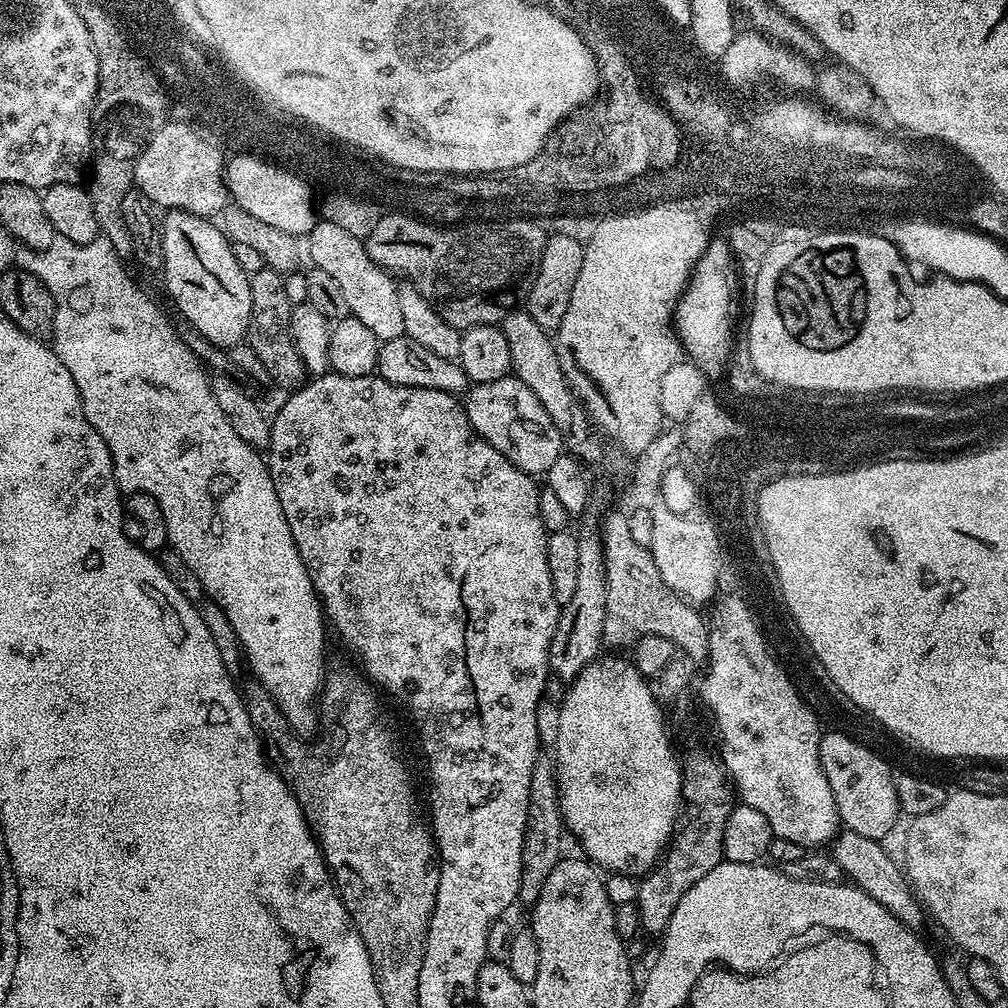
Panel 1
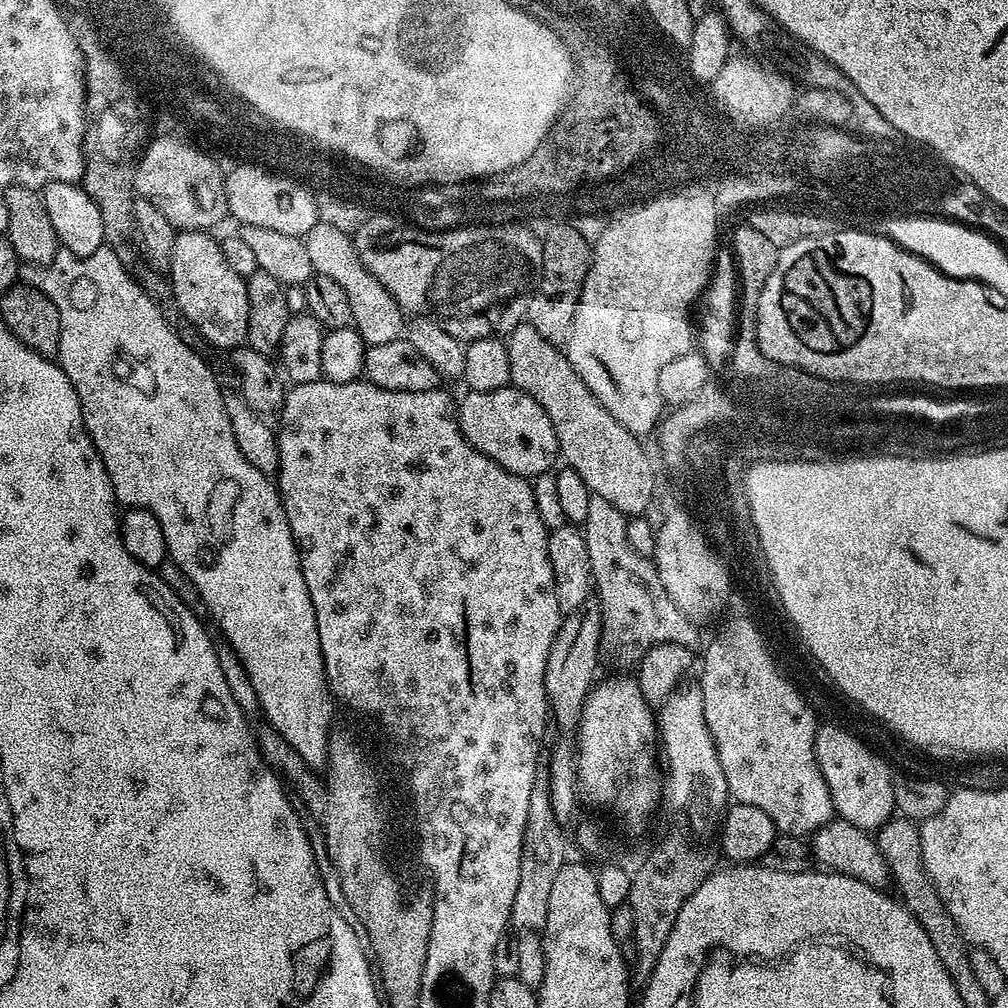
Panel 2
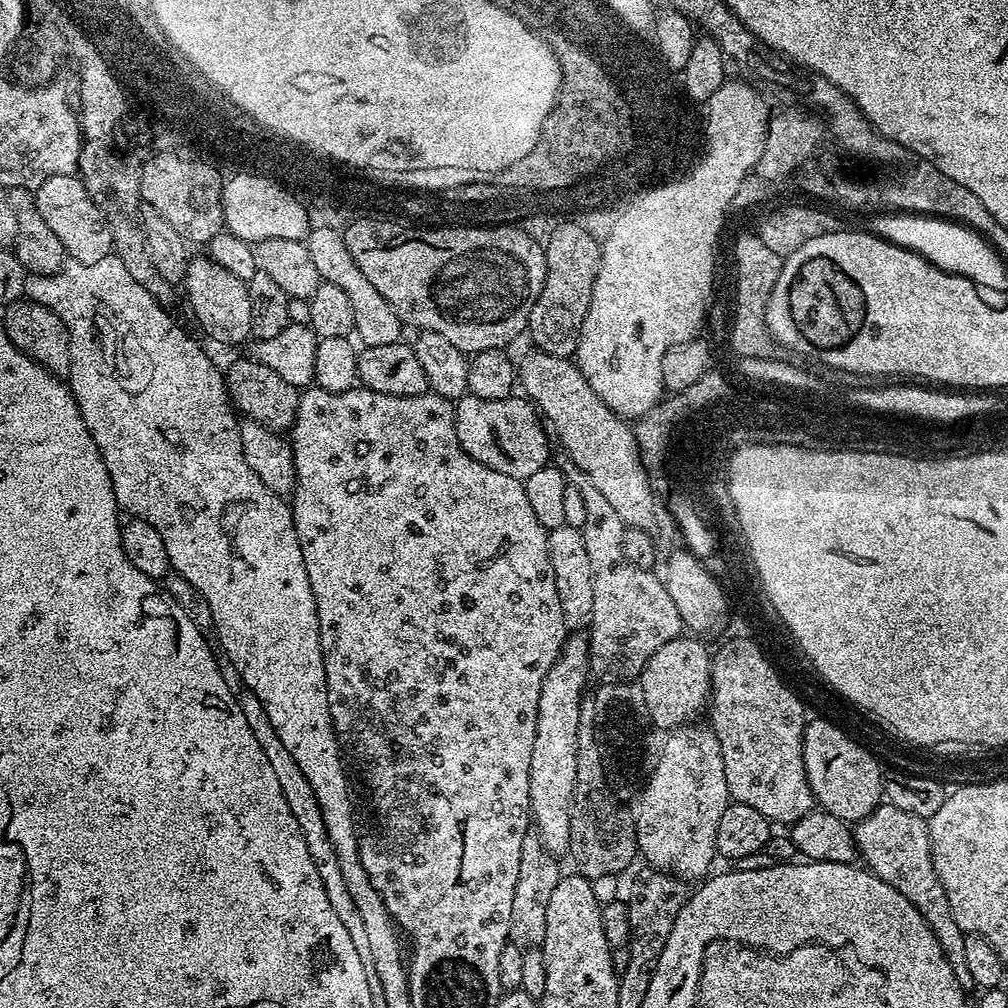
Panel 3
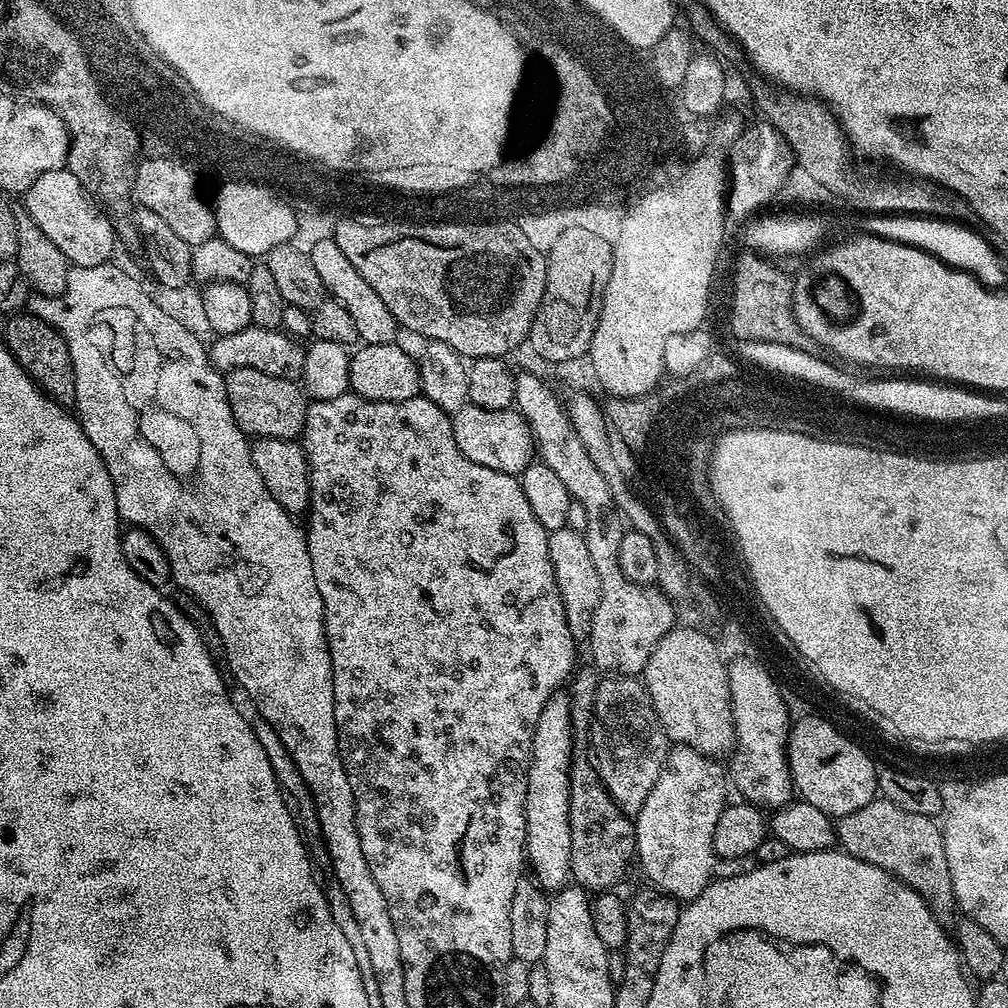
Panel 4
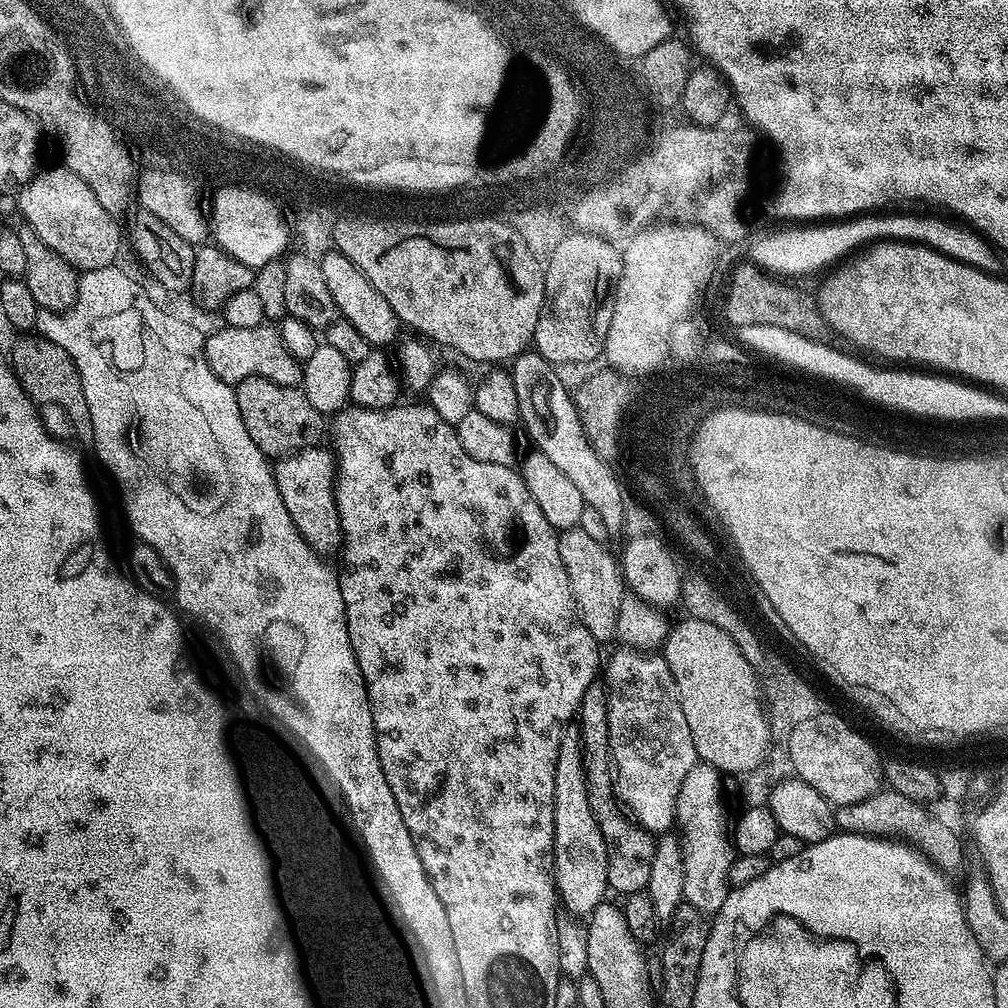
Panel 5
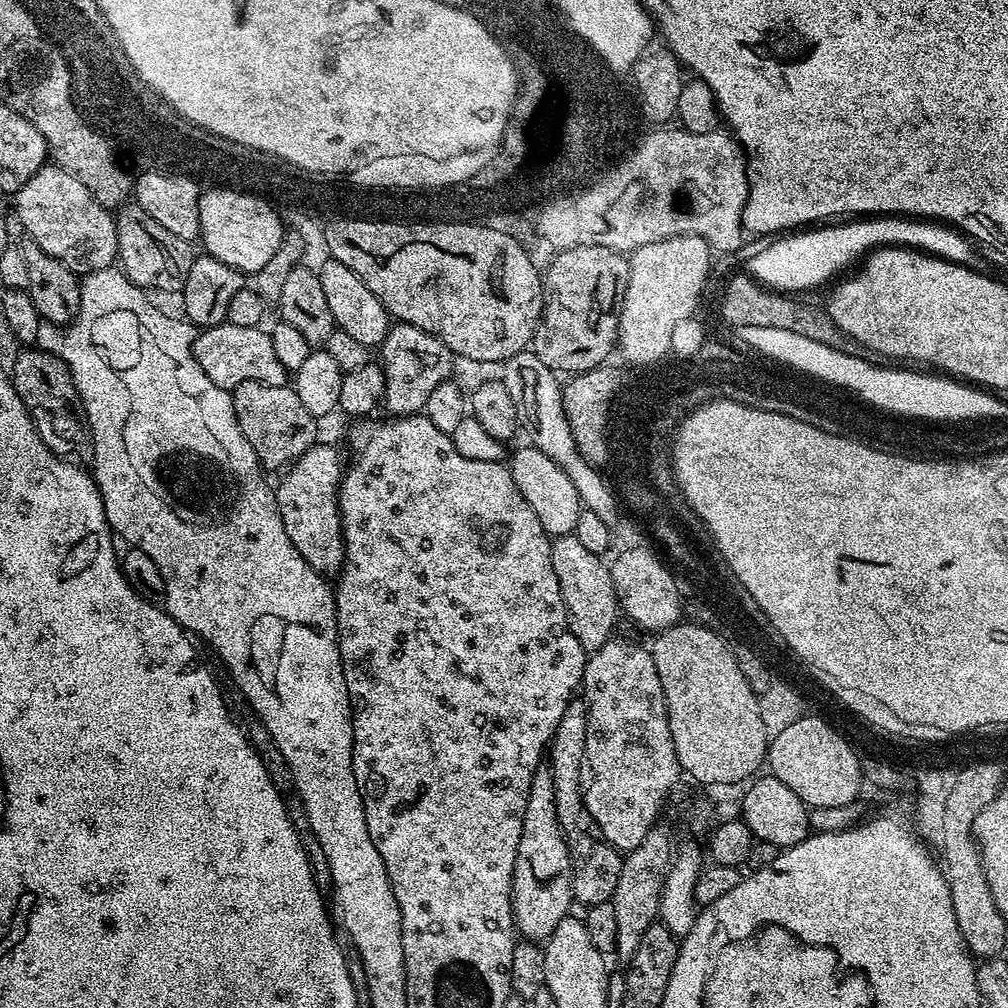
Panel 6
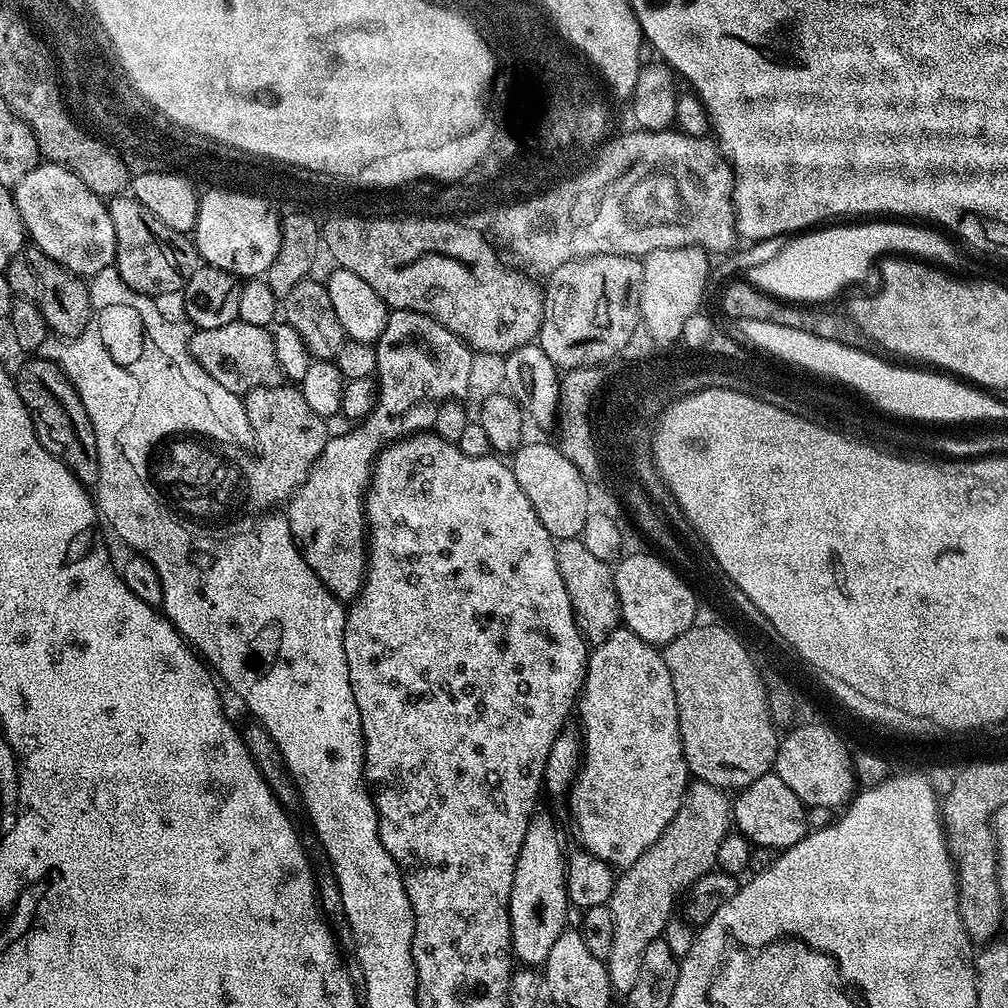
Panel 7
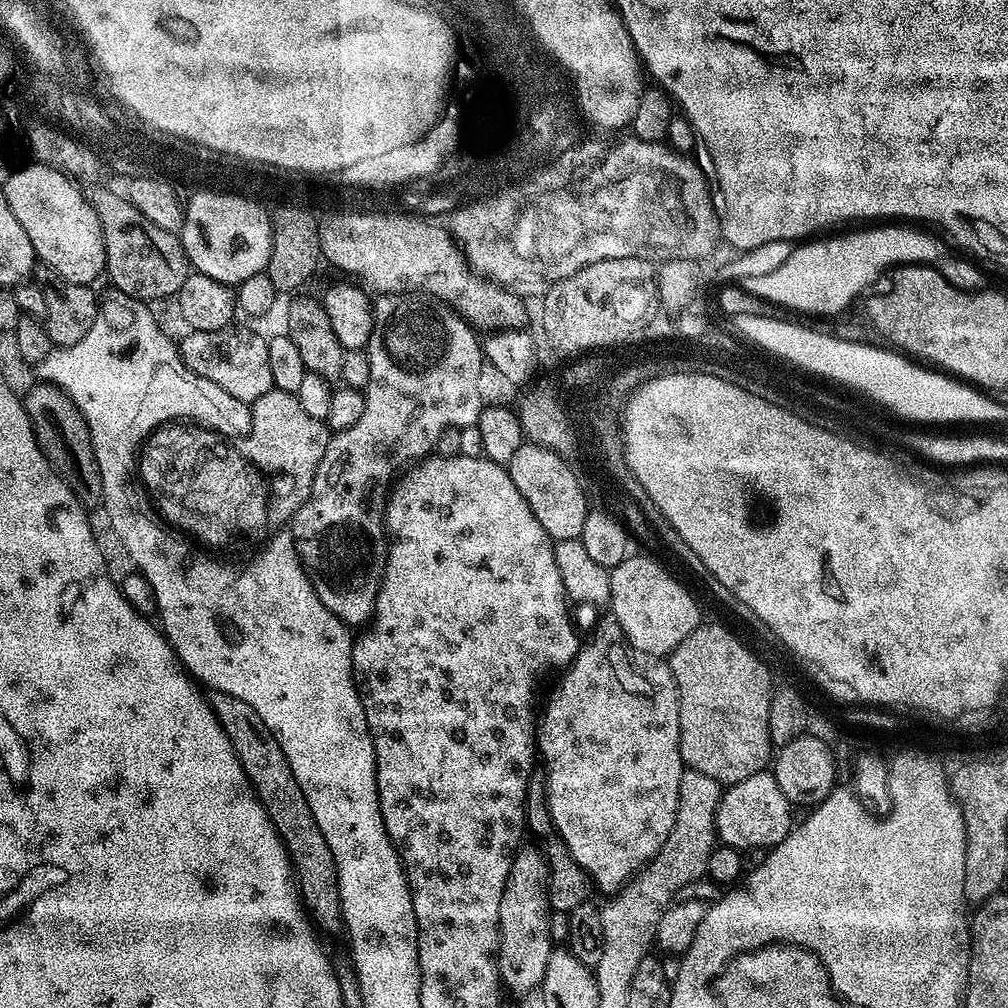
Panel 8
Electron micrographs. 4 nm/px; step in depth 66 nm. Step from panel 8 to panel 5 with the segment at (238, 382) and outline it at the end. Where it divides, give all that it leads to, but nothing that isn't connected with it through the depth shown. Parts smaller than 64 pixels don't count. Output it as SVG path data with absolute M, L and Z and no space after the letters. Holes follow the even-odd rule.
M267 323L258 326L238 326L230 328L220 326L217 332L208 332L204 337L204 357L222 382L235 386L238 382L257 376L270 382L278 382L278 386L297 387L304 379L301 361L286 350L279 331Z

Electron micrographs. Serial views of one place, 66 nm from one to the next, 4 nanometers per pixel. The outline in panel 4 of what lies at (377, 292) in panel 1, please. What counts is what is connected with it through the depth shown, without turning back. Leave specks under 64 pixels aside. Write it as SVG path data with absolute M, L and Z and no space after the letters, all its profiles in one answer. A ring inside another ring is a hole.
M331 238L318 242L313 246L310 255L318 278L322 278L325 293L342 306L346 306L354 327L358 329L360 340L366 344L393 343L397 339L396 332L398 333L394 314L390 314L386 302L382 302L382 298L378 298L378 293L372 289L370 282L366 282L366 278L362 278L362 274L358 274L358 270L354 270L350 258L346 258L346 254L342 254L342 249L335 240Z

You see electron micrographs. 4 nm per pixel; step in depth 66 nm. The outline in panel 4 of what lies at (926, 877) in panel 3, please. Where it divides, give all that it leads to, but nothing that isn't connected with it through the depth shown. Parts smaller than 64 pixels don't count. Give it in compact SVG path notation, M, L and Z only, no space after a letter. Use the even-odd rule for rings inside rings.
M877 798L862 806L862 810L854 810L854 814L839 817L834 836L837 841L844 842L842 848L848 855L878 866L901 880L907 888L914 889L927 902L937 922L948 926L958 916L958 909L952 893L950 866L946 862L944 834L939 823L933 828L924 828L924 822L912 824L912 820L916 822L922 817L922 814L902 810L902 806L894 806L890 800Z

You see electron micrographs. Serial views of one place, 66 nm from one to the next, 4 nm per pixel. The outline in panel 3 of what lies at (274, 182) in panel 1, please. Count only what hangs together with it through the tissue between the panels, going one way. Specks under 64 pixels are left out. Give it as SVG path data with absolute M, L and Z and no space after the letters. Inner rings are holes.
M241 178L236 180L234 186L230 186L228 223L223 227L249 242L266 238L304 240L310 231L307 209L296 206L296 200L292 200L292 196L284 196L282 189L276 188L276 184L251 178Z

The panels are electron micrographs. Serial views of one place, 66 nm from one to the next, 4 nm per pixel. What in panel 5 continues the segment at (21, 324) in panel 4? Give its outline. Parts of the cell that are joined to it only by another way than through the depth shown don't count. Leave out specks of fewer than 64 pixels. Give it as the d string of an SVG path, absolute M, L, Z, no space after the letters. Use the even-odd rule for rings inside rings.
M20 334L12 344L10 363L12 371L20 379L24 392L37 406L45 404L48 408L57 408L68 419L68 428L80 440L92 439L90 409L86 407L86 394L82 394L82 382L70 354L54 342L39 334Z

